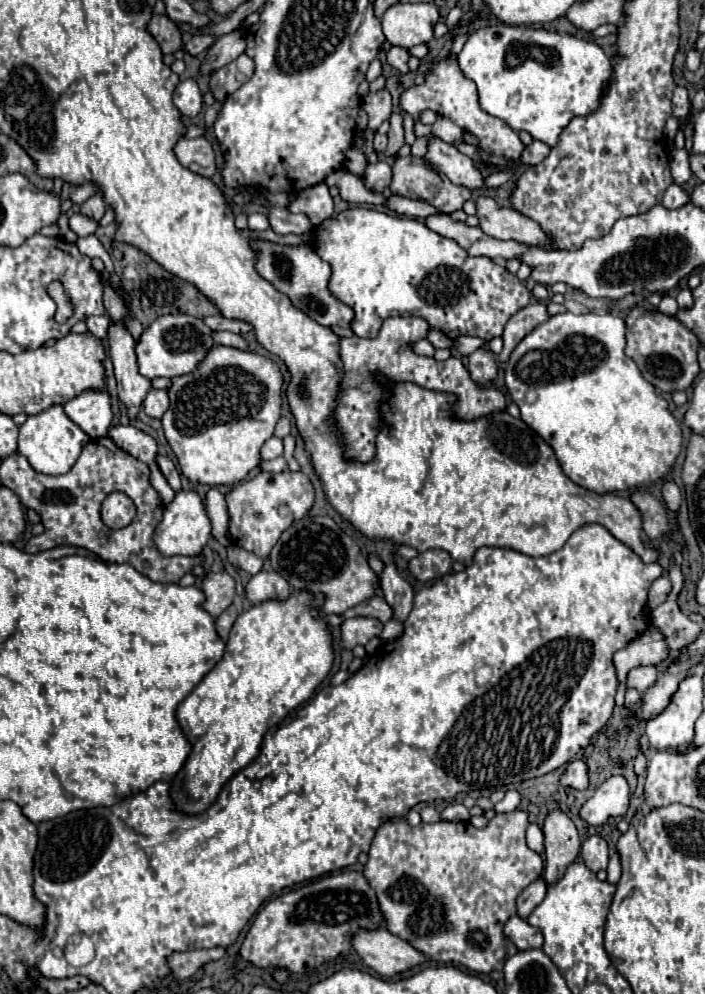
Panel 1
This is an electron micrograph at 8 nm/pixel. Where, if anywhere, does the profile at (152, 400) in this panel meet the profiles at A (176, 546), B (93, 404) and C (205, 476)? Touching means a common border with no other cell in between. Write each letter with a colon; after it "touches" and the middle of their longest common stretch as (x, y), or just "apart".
A: apart
B: apart
C: touches (169, 403)

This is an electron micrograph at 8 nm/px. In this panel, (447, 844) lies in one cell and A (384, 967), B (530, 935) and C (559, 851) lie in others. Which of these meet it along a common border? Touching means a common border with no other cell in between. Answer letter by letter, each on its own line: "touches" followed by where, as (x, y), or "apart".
A: touches (407, 942)
B: touches (506, 935)
C: touches (544, 866)

